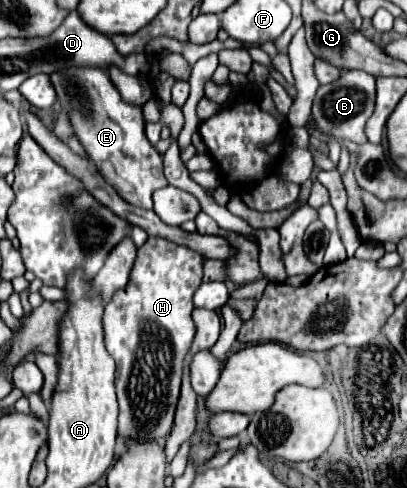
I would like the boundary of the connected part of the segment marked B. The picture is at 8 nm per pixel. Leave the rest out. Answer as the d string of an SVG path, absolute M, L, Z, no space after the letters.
M348 70L346 74L342 74L342 78L338 78L338 82L330 82L318 88L312 106L312 116L320 132L334 134L336 138L348 138L356 144L364 144L366 142L364 124L374 112L374 102L376 102L374 76L360 70Z

